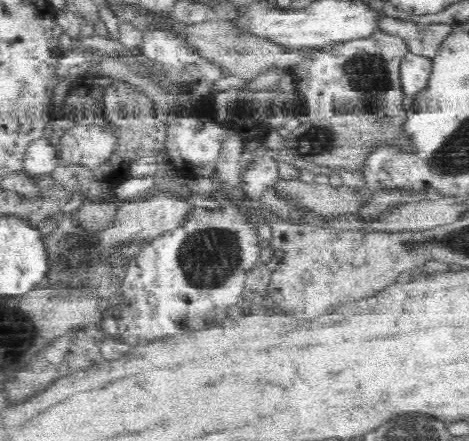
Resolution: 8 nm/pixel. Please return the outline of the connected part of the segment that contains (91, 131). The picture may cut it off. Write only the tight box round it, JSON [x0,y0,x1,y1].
[58,125,117,167]

